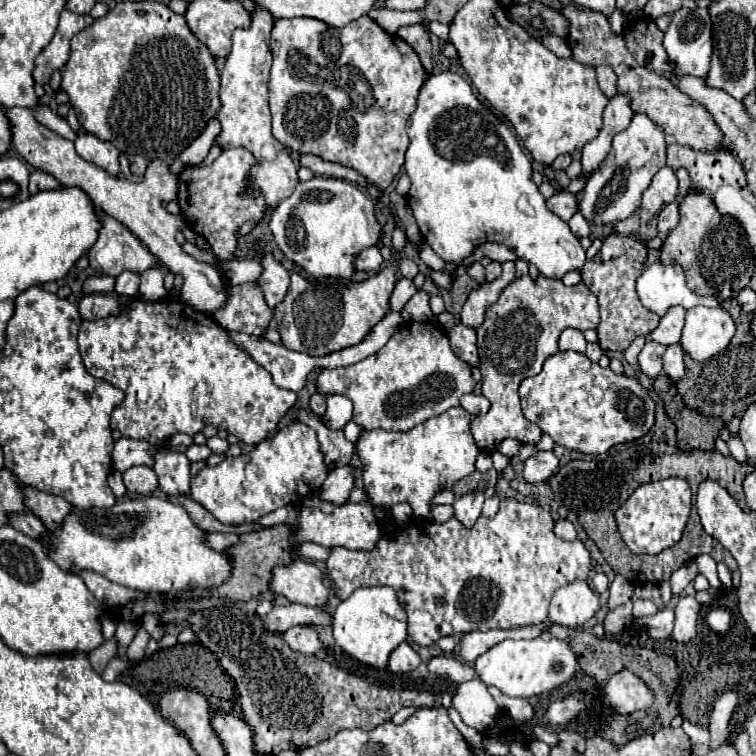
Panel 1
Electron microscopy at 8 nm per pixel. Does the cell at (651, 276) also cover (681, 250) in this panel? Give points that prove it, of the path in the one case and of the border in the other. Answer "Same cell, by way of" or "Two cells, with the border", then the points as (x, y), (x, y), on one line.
Two cells, with the border (660, 260), (662, 260), (662, 263), (667, 264), (679, 263), (684, 268), (687, 286), (696, 295), (718, 296), (721, 302)

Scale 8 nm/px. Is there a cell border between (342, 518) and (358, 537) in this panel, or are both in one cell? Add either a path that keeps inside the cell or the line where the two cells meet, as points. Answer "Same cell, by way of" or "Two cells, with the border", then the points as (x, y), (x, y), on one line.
Same cell, by way of (336, 526)

